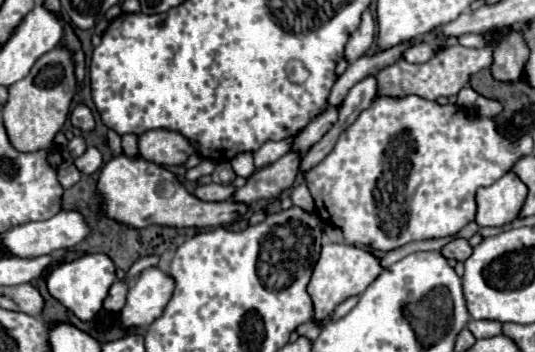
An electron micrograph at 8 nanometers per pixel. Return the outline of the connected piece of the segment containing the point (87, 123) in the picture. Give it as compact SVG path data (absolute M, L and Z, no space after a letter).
M79 102L71 112L71 124L79 128L81 132L93 132L95 130L95 116L91 108L85 102Z

